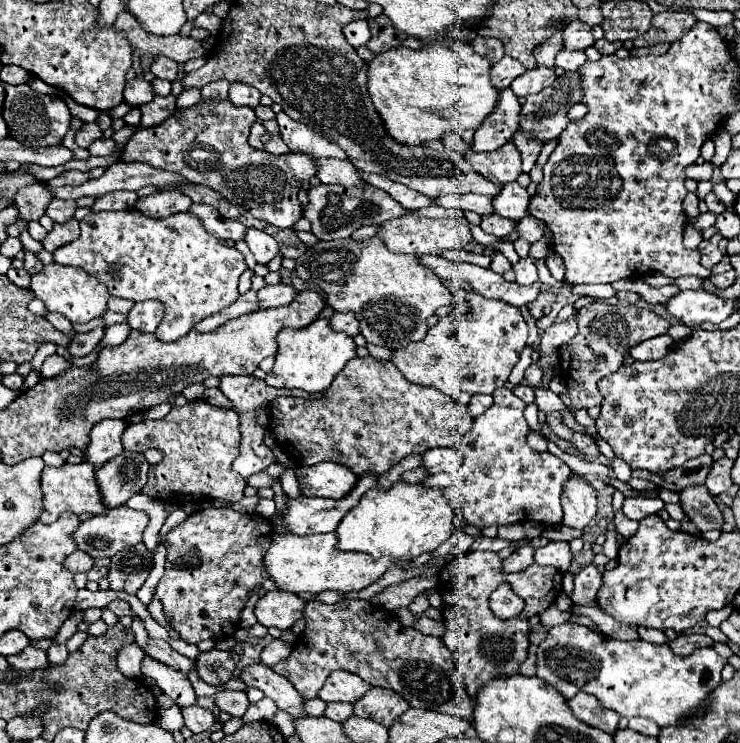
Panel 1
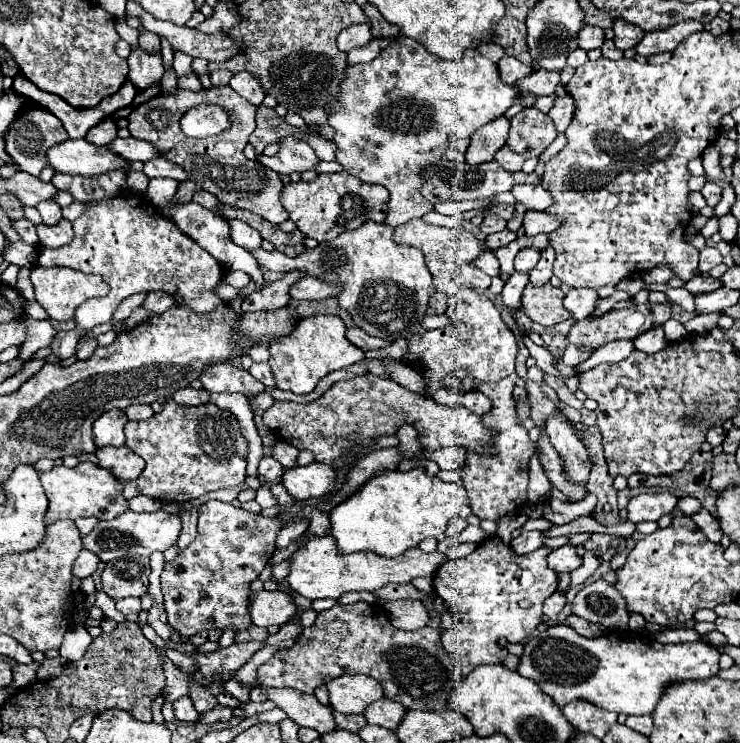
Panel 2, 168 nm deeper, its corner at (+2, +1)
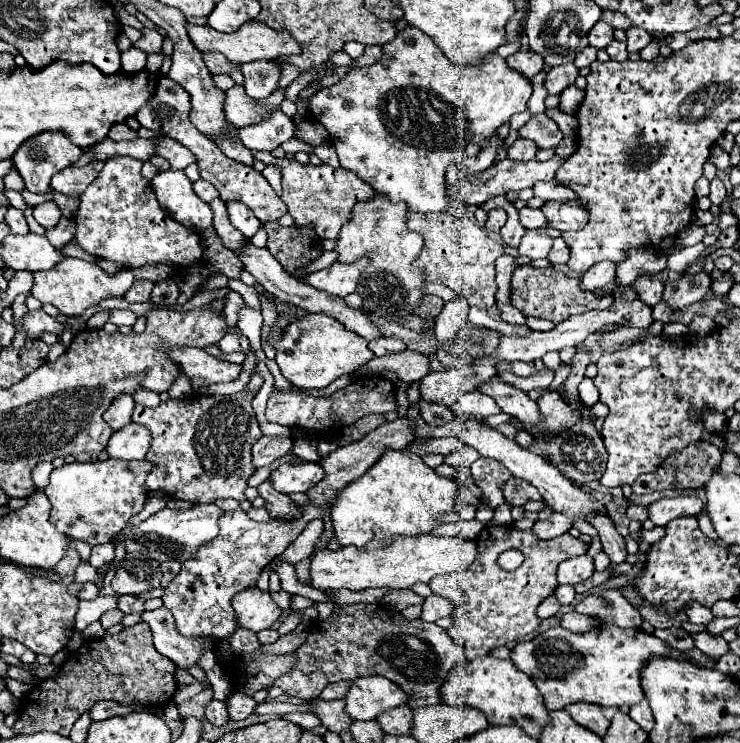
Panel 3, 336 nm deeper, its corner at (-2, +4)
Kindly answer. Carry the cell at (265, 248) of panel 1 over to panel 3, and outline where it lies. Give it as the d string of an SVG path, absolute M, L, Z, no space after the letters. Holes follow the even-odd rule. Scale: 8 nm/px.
M228 203L228 215L232 225L244 233L248 239L252 239L256 235L256 231L262 227L262 223L252 215L252 211L248 211L248 207L244 207L242 203Z

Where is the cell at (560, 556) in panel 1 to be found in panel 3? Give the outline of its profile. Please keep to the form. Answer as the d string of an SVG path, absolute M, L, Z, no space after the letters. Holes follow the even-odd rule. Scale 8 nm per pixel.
M588 553L570 557L558 565L558 583L576 585L576 583L588 579L592 573L594 573L594 559Z

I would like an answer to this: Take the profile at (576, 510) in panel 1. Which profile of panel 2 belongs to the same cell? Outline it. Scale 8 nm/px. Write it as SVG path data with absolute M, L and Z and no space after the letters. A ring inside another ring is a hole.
M556 408L556 412L546 420L546 434L550 436L552 446L560 452L566 466L566 474L576 484L586 486L592 464L582 440L576 436L576 430L570 426L566 414L560 408Z

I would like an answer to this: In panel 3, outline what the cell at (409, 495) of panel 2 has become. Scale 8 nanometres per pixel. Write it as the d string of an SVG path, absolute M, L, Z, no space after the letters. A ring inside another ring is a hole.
M388 449L378 463L350 483L332 505L330 517L336 539L340 545L364 549L374 539L374 527L382 529L386 545L394 541L394 535L426 535L440 525L440 517L456 509L456 491L458 485L454 479L440 477L416 453Z

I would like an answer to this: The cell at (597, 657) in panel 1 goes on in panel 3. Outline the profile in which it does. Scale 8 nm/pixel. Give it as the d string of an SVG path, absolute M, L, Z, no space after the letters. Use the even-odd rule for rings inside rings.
M598 625L588 633L576 635L564 627L548 629L530 641L512 649L512 663L532 677L550 711L564 709L570 703L586 701L608 707L640 703L646 695L642 689L642 669L652 657L686 659L698 667L714 667L716 661L698 647L680 651L642 629L620 629L616 625Z

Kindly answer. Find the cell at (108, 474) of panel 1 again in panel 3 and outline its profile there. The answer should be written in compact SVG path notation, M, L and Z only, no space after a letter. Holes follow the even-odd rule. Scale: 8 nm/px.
M130 423L124 431L120 433L112 433L110 441L108 441L108 457L112 459L146 459L146 453L148 453L148 447L150 447L150 435L148 435L148 429L136 425L136 423Z

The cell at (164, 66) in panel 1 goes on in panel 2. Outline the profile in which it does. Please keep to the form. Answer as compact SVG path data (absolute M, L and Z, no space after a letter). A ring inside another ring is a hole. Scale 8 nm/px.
M142 30L138 36L138 44L146 52L160 52L160 38L148 30Z

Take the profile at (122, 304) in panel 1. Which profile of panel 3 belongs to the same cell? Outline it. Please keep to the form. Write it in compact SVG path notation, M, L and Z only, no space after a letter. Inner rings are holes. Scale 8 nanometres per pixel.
M146 279L136 281L136 283L130 287L130 291L124 295L124 299L126 299L128 303L146 303L146 301L150 301L152 287L154 287L152 281L146 281Z

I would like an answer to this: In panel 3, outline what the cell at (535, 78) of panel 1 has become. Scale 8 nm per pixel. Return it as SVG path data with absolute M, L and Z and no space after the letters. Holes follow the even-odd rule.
M556 65L546 73L544 87L550 95L560 95L568 85L578 77L578 69L574 65Z

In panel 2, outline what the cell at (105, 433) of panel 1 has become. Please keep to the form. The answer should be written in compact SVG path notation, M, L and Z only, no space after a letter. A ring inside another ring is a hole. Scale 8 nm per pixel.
M108 410L94 422L94 440L98 448L104 446L122 446L124 444L124 426L128 418L124 410Z

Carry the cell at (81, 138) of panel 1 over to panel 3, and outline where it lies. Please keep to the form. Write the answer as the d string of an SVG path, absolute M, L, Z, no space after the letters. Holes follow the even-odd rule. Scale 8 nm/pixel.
M114 123L108 131L108 139L112 141L122 141L122 139L136 139L136 131L132 131L128 125L124 123Z

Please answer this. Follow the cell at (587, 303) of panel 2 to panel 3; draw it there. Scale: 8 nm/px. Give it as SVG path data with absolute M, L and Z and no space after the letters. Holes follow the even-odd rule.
M596 263L580 277L580 287L584 291L602 291L606 295L614 295L618 291L616 285L616 265L614 263Z

